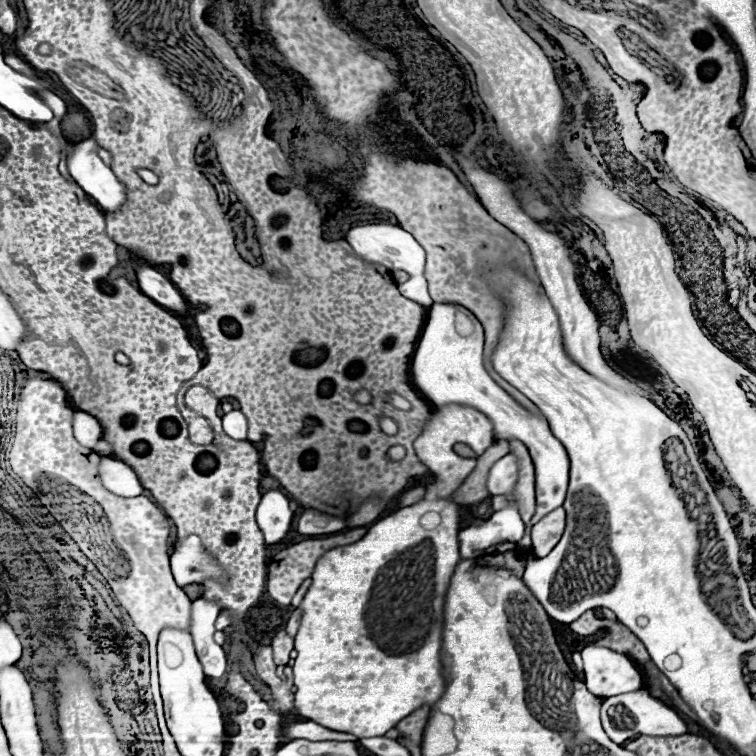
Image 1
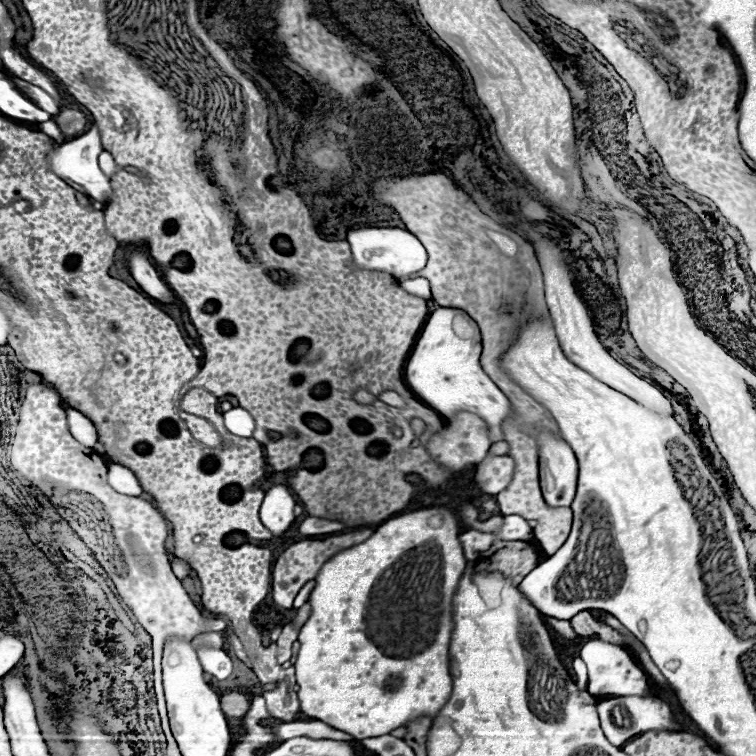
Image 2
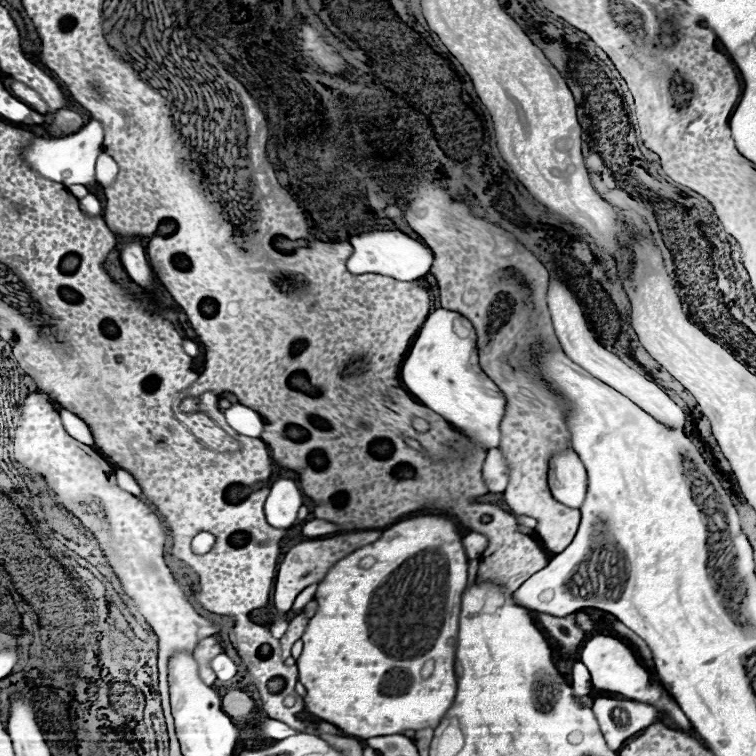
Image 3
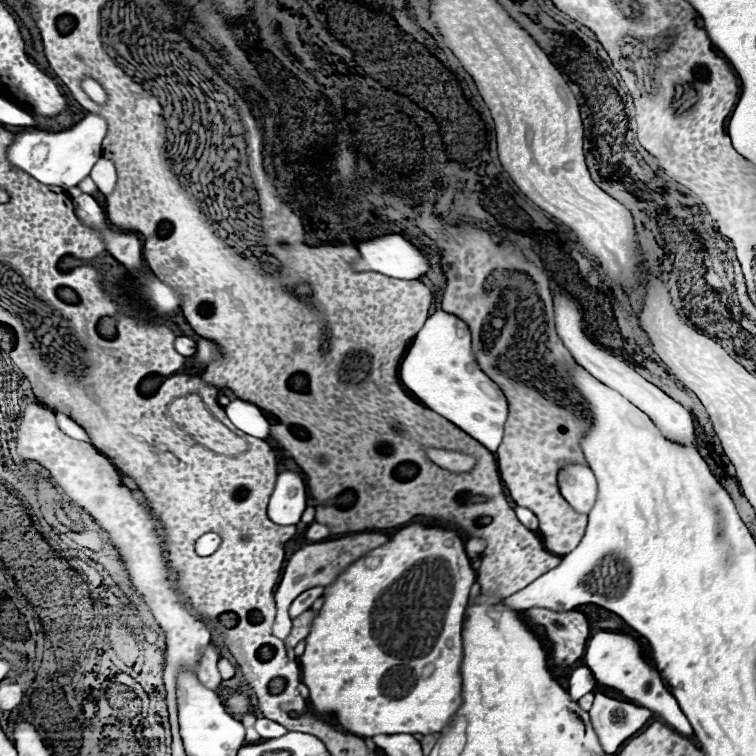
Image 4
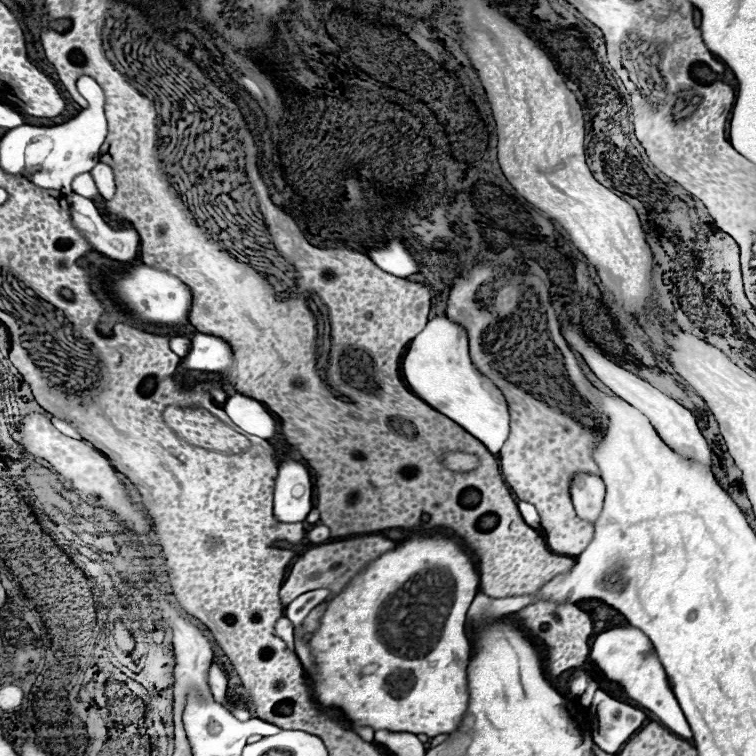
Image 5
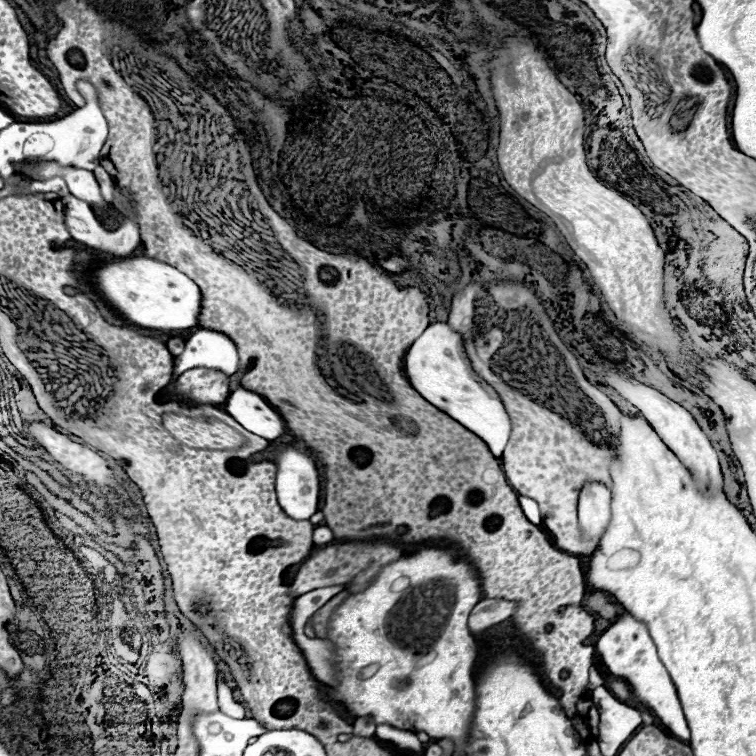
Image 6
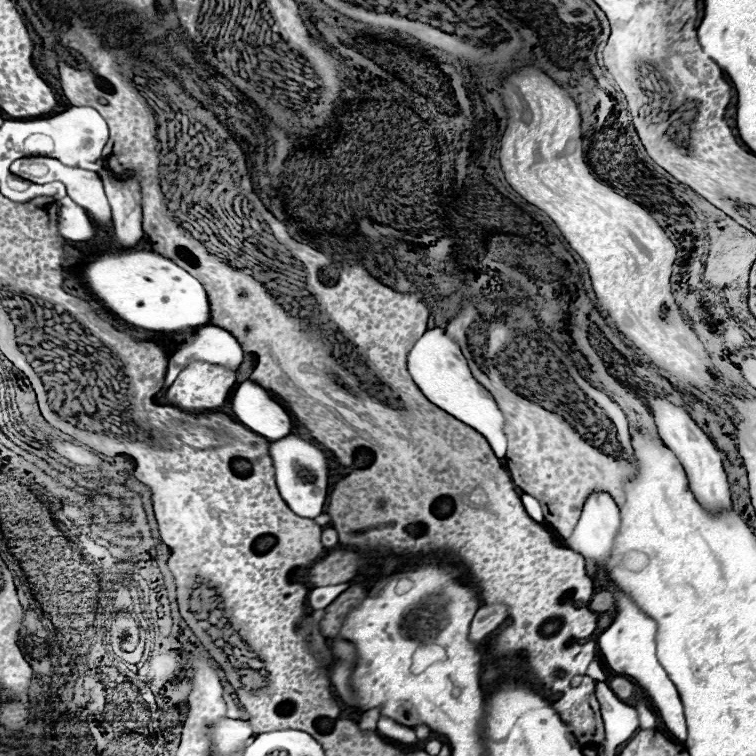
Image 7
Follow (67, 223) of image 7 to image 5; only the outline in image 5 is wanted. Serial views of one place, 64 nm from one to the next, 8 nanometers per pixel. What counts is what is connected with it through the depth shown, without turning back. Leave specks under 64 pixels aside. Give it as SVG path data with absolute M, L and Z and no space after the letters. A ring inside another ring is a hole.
M68 194L66 200L70 202L74 226L92 242L92 246L98 252L106 254L108 258L126 262L126 264L136 262L140 238L138 238L138 232L134 228L112 230L104 222L96 204L92 200L86 200L84 196Z

